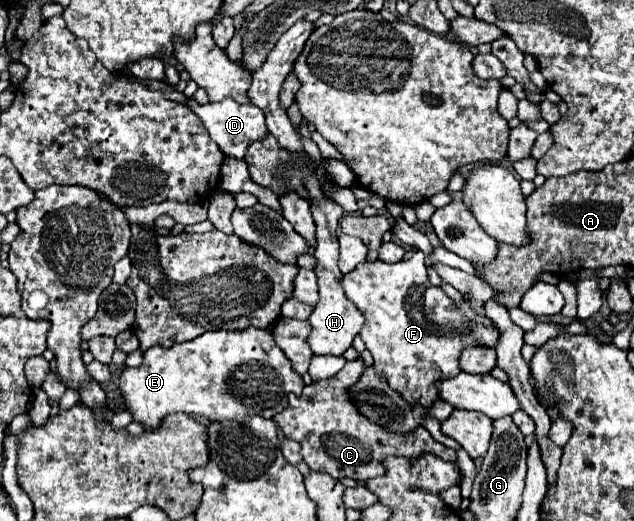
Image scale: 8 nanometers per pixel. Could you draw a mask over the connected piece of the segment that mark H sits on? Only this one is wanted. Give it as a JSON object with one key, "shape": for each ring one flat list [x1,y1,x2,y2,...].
{"shape":[[302,167,304,173,304,185,306,189,312,193,312,215,316,221,316,249,314,249,314,257,318,259,318,267,316,267,316,275,318,275,318,285,320,285,320,301,314,307,314,313,310,315,310,325,312,325,312,333,308,337,308,345,312,349,314,355,344,355,344,351,352,345,354,337,360,333,362,325,364,325,364,315,356,309,356,305,346,297,342,285,340,285,340,269,338,269,338,237,336,237,336,229,338,223,344,215,344,209,334,203,328,201,320,189,318,179,312,175,312,171,308,167]]}

